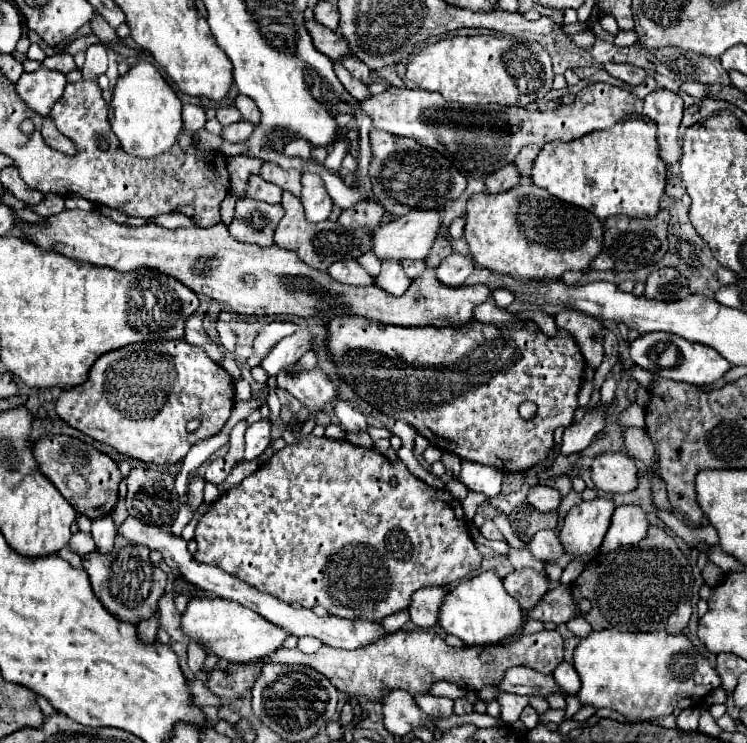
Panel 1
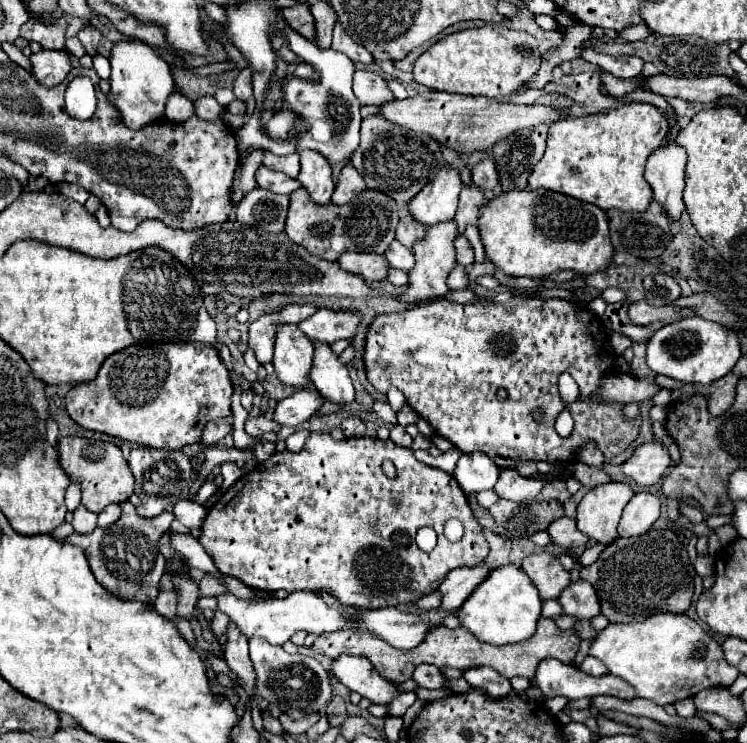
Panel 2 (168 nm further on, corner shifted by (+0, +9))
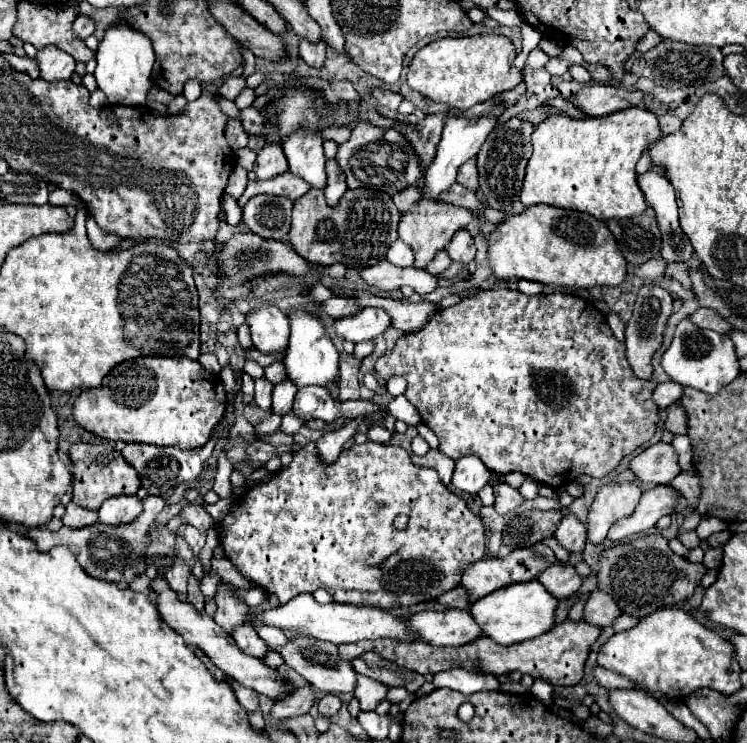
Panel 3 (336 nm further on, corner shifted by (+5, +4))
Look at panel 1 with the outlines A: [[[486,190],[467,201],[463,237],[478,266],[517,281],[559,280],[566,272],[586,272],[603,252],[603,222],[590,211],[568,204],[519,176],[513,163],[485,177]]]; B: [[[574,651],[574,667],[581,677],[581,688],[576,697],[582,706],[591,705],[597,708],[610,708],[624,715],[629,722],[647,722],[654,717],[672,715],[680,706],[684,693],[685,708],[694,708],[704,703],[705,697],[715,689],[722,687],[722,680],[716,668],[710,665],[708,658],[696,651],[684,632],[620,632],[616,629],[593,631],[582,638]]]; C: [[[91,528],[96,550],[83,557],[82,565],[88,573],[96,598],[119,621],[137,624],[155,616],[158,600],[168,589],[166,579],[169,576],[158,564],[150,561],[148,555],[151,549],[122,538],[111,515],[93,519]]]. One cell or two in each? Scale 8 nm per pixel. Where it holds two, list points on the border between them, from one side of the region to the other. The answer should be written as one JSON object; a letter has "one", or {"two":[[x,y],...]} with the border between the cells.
{"A":{"two":[[524,180],[504,192],[485,192]]},"B":"one","C":{"two":[[119,534],[109,550],[105,552],[96,550]]}}

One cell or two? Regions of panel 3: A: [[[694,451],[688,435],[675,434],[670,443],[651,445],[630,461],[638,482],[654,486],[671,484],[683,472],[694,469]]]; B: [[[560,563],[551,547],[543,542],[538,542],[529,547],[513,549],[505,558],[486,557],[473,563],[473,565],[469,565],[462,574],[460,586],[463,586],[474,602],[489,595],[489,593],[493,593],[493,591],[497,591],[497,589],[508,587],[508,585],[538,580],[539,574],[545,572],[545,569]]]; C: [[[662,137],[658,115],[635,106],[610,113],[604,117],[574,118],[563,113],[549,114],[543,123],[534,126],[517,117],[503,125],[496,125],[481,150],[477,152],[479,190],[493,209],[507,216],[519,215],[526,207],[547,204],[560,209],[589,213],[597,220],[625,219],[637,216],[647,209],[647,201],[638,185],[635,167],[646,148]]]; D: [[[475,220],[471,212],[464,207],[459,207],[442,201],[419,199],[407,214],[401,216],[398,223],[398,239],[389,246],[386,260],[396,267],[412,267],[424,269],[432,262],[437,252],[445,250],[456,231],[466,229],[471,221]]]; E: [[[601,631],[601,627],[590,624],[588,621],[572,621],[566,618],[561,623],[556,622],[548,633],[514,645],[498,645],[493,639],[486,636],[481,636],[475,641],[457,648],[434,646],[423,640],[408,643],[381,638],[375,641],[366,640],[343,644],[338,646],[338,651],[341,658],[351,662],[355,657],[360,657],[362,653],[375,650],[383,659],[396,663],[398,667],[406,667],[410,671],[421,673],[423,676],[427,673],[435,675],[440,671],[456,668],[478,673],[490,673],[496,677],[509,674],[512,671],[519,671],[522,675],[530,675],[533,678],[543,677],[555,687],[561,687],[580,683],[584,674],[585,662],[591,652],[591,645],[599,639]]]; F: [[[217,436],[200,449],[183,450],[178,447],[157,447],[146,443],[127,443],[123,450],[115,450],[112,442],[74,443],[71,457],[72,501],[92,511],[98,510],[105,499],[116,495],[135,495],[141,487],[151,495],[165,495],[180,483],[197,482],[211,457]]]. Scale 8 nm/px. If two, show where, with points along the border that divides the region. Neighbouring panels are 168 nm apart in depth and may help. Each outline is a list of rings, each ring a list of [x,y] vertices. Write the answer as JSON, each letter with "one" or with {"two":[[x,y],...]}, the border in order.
{"A":{"two":[[669,444],[676,452],[682,472]]},"B":"one","C":{"two":[[535,126],[530,134],[531,154],[526,163],[518,196],[525,208]]},"D":{"two":[[398,238],[403,240],[413,251],[414,265]]},"E":"one","F":{"two":[[121,452],[120,454],[136,471],[142,486]]}}

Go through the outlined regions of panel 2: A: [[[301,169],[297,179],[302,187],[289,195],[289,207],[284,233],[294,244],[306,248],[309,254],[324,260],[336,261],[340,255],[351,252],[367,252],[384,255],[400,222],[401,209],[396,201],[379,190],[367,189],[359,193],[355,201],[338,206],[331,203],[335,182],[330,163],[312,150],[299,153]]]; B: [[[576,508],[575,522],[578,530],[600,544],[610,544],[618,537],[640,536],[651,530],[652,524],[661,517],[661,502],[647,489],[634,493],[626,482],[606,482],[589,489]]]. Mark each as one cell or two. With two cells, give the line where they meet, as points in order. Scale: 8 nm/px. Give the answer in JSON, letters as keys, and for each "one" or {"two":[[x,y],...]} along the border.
{"A":{"two":[[302,187],[315,203],[330,203]]},"B":{"two":[[634,493],[625,504],[617,523],[616,533],[618,536]]}}

